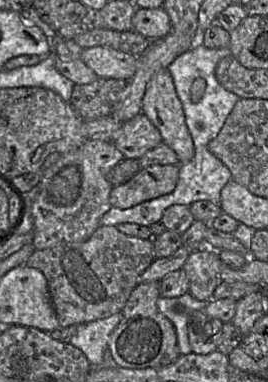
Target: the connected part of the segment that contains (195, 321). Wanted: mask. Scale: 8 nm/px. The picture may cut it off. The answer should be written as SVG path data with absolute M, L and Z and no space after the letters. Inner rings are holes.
M177 305L176 310L187 315L188 336L191 350L195 354L216 351L222 336L223 322L208 316L204 310L185 309Z

